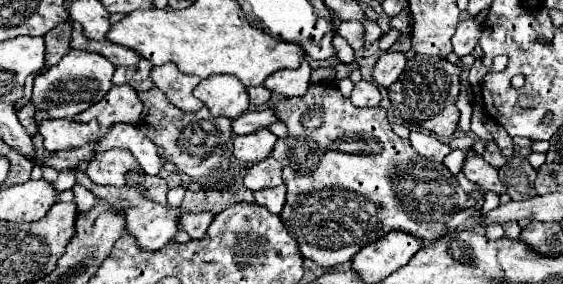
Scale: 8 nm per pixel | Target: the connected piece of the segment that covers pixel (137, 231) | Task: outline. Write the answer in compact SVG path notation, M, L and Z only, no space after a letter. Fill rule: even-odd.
M73 169L75 173L75 183L83 185L87 191L91 191L97 199L103 199L109 207L121 211L125 215L125 233L133 235L137 239L137 245L141 251L157 251L161 249L167 241L171 241L171 237L175 233L179 233L177 229L177 217L179 213L183 213L179 207L177 209L169 209L169 205L153 205L153 201L141 197L141 189L137 187L101 187L101 185L95 185L85 171L81 169Z

